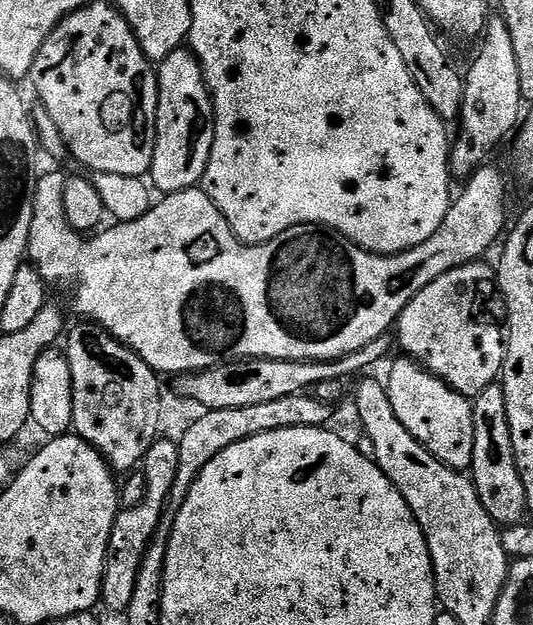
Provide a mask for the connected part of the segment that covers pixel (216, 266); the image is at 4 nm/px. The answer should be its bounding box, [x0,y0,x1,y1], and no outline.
[28,164,505,376]

